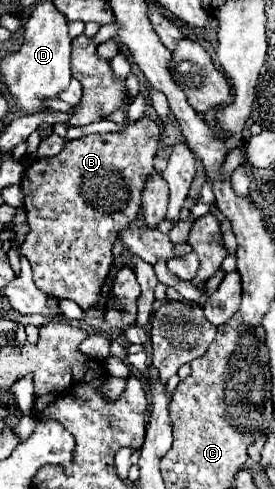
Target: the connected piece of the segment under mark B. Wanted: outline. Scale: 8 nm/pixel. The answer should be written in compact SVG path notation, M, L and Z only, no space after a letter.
M141 117L139 121L135 121L131 127L127 127L121 133L93 133L93 135L87 135L87 137L81 137L81 139L73 139L61 149L59 155L47 157L47 159L35 159L35 163L29 165L29 169L25 171L23 181L21 181L21 189L25 193L25 203L23 205L25 205L27 221L29 221L29 233L25 237L25 243L21 245L21 253L29 259L29 263L33 267L33 281L41 291L45 291L47 295L59 297L59 299L71 299L83 311L91 311L99 305L101 291L103 291L103 285L107 281L107 275L109 275L109 269L111 269L111 263L113 263L111 249L113 249L113 243L115 243L115 235L123 227L127 227L137 217L137 213L141 209L141 191L145 187L143 181L145 181L145 175L149 175L153 171L153 157L155 157L157 147L159 147L159 137L161 137L161 131L159 131L157 123L147 119L147 117Z

